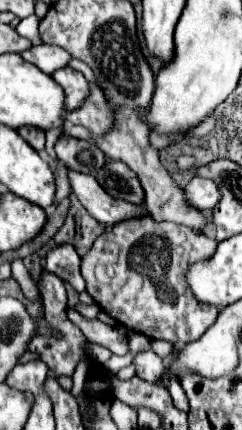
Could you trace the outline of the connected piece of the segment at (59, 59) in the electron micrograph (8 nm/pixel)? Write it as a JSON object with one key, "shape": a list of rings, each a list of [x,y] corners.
{"shape":[[[42,44],[42,46],[32,46],[30,50],[26,50],[22,54],[22,58],[34,66],[38,66],[44,74],[52,74],[64,66],[68,66],[70,62],[70,54],[60,48],[60,46],[50,46],[50,44]]]}

